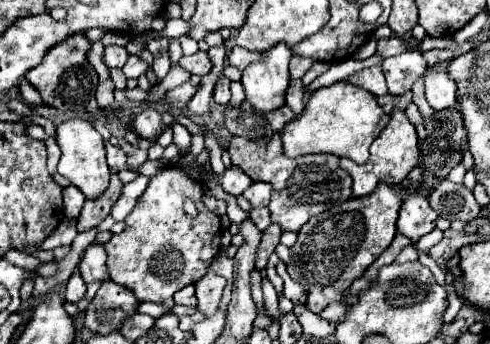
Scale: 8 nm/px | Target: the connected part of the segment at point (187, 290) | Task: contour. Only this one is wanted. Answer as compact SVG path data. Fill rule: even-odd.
M184 286L174 294L174 302L182 306L196 306L196 296L194 296L194 286Z

